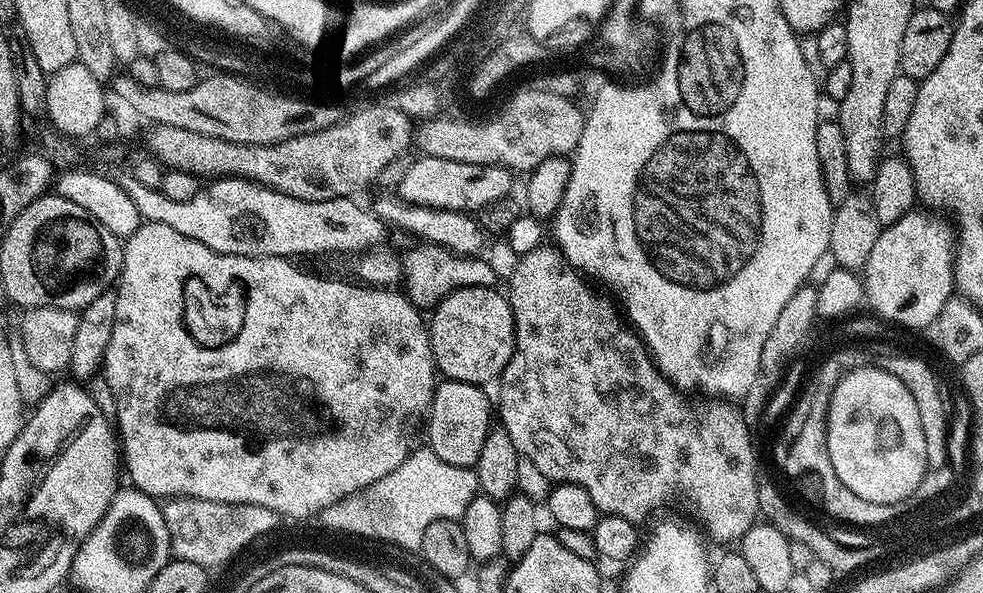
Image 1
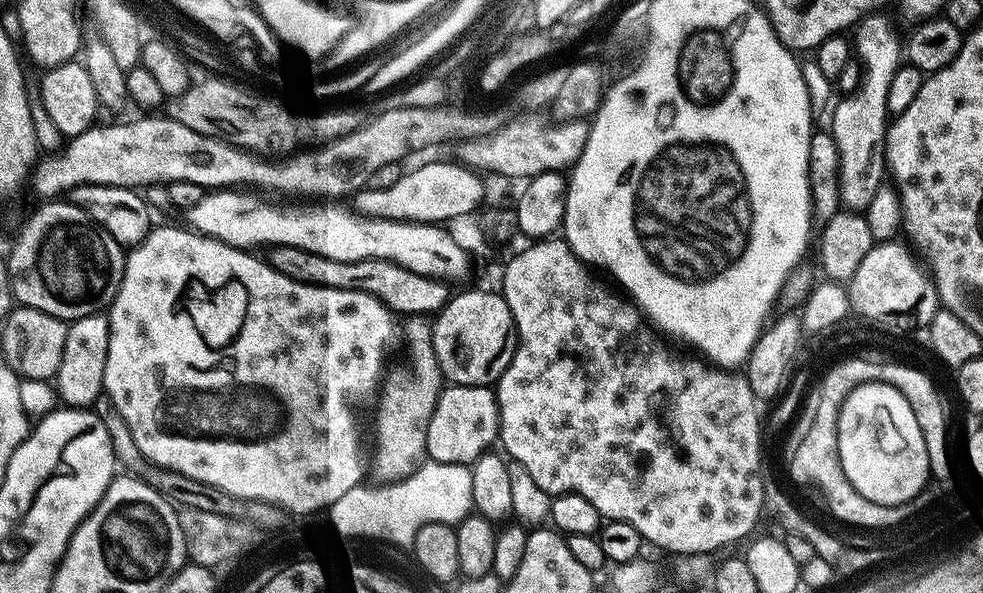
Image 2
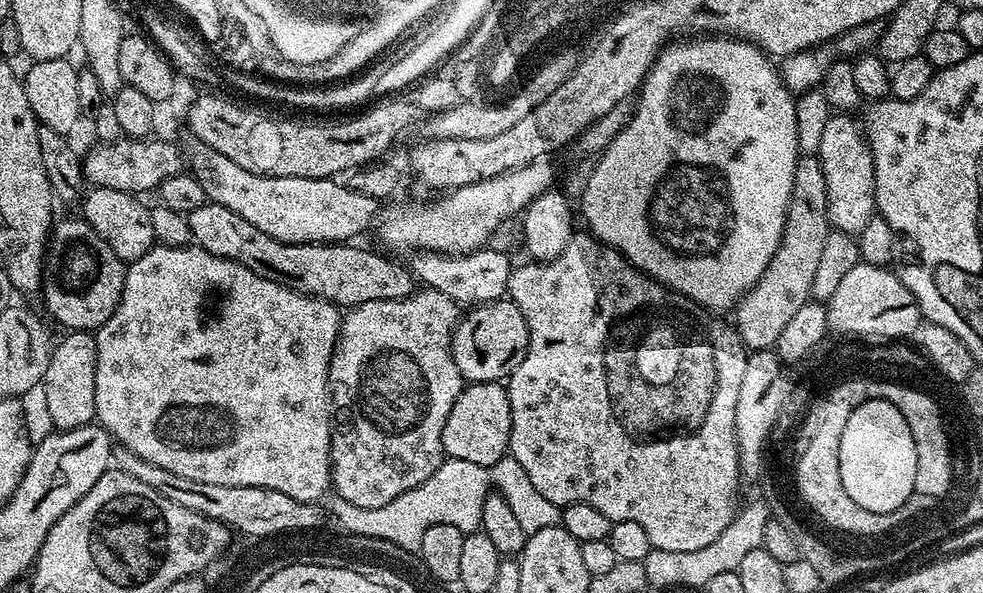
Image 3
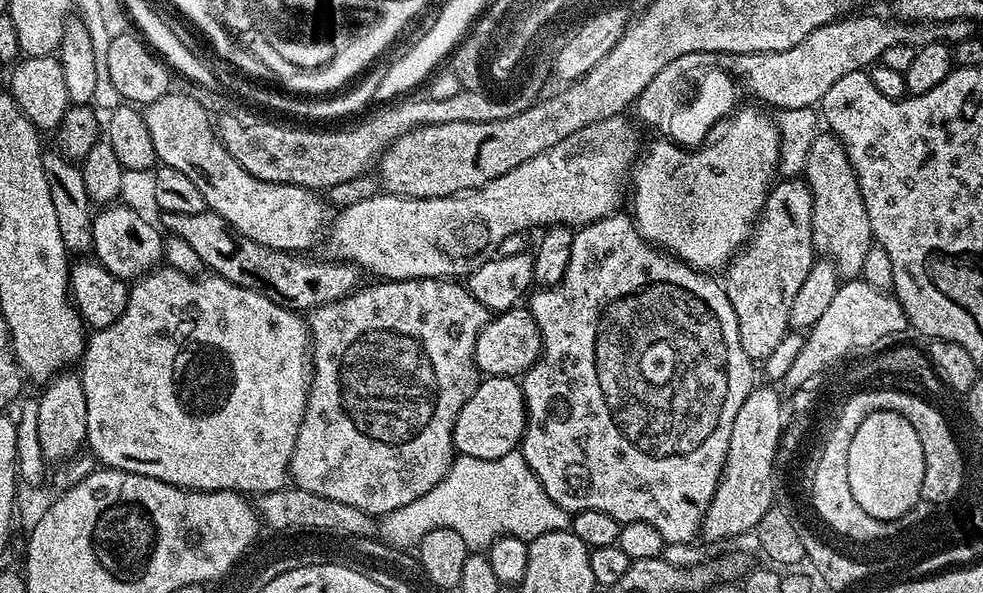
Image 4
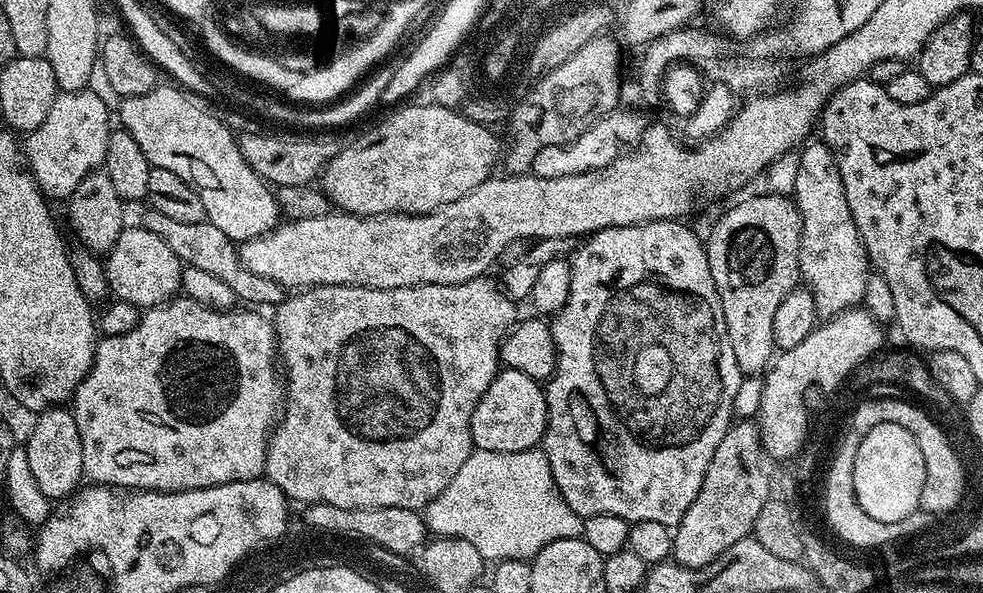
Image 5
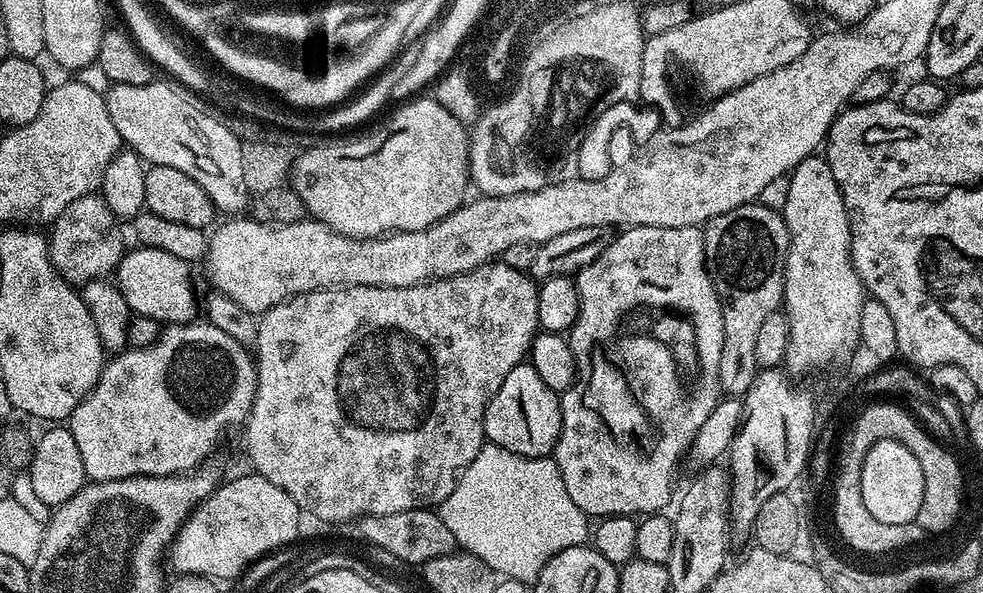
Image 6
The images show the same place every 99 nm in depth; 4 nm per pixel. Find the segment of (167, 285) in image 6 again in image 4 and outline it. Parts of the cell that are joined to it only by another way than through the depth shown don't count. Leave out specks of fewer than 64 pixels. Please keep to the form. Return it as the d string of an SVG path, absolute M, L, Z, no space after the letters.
M124 202L101 207L92 218L92 252L95 259L119 280L135 282L148 275L164 259L165 237L153 221L152 224L142 213L127 208Z

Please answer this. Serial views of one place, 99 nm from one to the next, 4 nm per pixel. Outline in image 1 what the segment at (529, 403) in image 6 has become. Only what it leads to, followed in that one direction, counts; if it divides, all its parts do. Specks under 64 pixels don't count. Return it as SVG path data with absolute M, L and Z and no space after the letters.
M441 379L432 395L432 407L428 415L428 446L447 465L458 466L462 470L475 467L482 444L490 429L490 404L481 385Z

